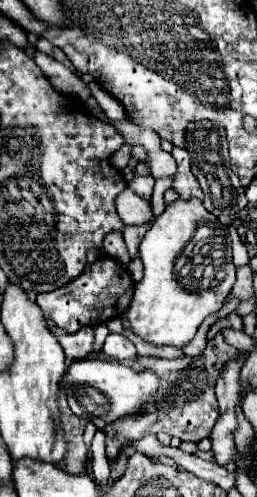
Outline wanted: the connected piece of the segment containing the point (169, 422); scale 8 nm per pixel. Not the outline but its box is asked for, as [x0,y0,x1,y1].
[107,332,239,460]

